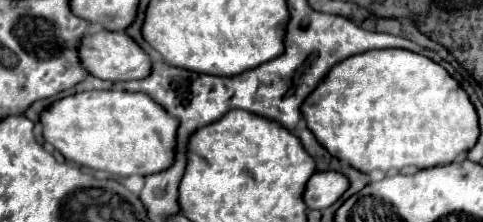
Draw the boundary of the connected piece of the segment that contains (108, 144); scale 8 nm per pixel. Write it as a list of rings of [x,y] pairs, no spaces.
[[[93,90],[93,92],[77,92],[65,98],[55,100],[49,108],[45,108],[39,116],[43,126],[43,138],[53,144],[67,160],[89,166],[93,170],[103,170],[113,176],[149,176],[153,172],[161,172],[173,164],[173,144],[179,120],[163,112],[159,104],[155,104],[149,96],[141,92],[125,92],[125,90]]]

